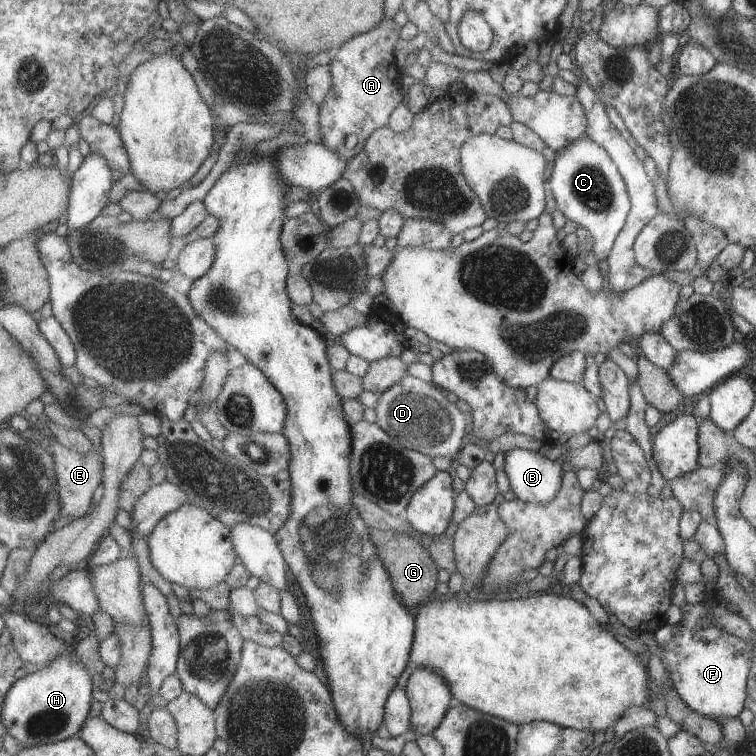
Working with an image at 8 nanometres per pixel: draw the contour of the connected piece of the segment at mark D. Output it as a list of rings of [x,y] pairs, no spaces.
[[[407,375],[379,397],[375,408],[379,414],[378,424],[387,434],[401,442],[404,448],[432,458],[441,456],[456,461],[465,426],[465,416],[459,412],[463,406],[449,402],[441,387],[435,386],[432,381],[425,382]]]

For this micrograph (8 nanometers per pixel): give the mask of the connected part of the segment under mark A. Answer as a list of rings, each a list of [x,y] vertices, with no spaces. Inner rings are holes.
[[[385,18],[378,28],[351,38],[336,50],[329,63],[332,90],[320,108],[320,130],[323,143],[347,160],[363,152],[367,140],[382,127],[389,127],[391,114],[403,103],[406,81],[397,66],[395,44],[401,39],[401,30],[394,18]]]

